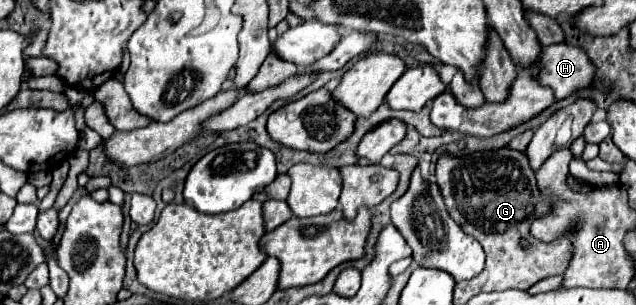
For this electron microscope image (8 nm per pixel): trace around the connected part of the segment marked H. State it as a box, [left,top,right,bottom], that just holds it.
[535,44,595,100]

